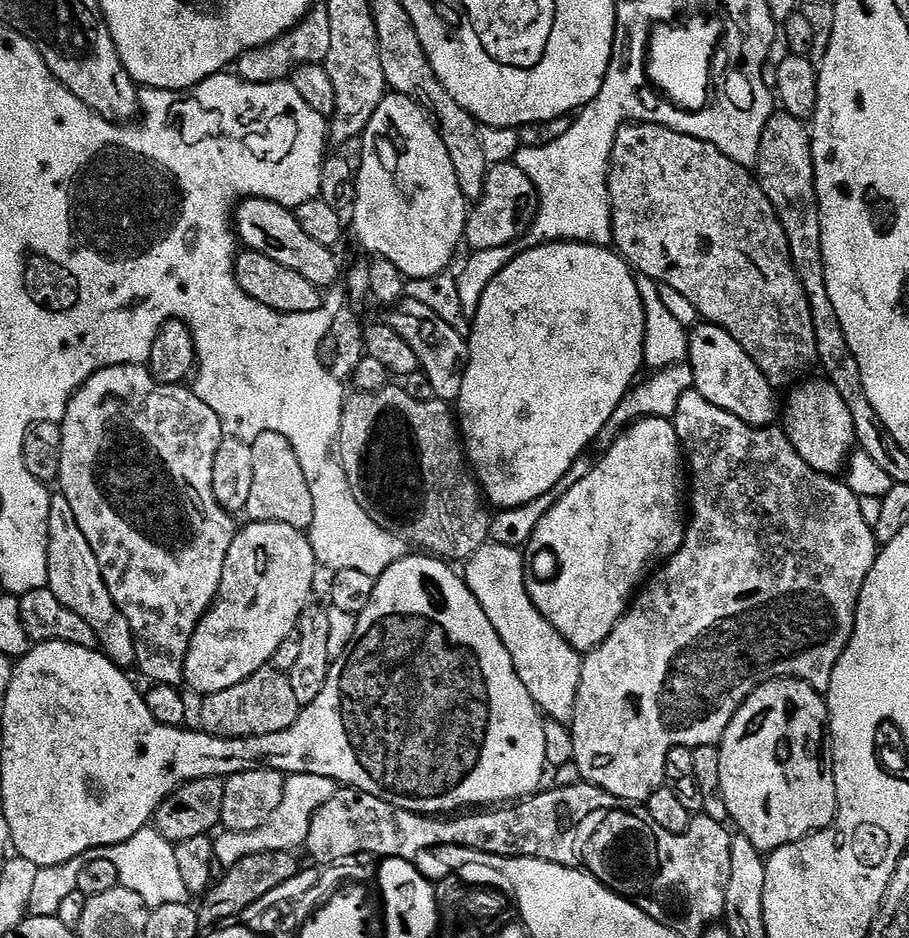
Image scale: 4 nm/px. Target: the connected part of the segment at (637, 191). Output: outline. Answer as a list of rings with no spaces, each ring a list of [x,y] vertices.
[[[633,122],[631,124],[626,124],[621,130],[615,133],[614,139],[611,143],[612,142],[612,148],[610,147],[611,160],[609,162],[609,170],[606,173],[606,183],[608,186],[608,201],[612,204],[612,244],[614,245],[615,251],[619,252],[636,272],[646,274],[650,277],[650,279],[655,280],[657,284],[663,286],[665,289],[673,288],[673,290],[676,291],[682,299],[689,300],[689,302],[692,303],[702,315],[704,315],[702,317],[705,321],[707,321],[707,323],[716,324],[727,334],[730,334],[730,337],[734,338],[734,341],[740,343],[745,351],[748,352],[750,359],[757,364],[758,370],[760,370],[765,378],[769,380],[773,388],[776,390],[781,390],[781,388],[788,390],[791,389],[797,382],[803,381],[800,379],[802,379],[812,367],[815,369],[818,364],[818,357],[816,355],[816,339],[814,338],[814,318],[810,314],[810,302],[806,298],[806,290],[802,286],[802,282],[798,278],[798,274],[792,265],[792,255],[790,254],[788,239],[786,238],[786,230],[782,230],[782,222],[778,222],[778,214],[774,210],[774,206],[770,202],[770,198],[768,198],[764,193],[765,185],[761,183],[761,181],[758,180],[757,177],[749,171],[749,169],[743,168],[742,165],[738,162],[734,162],[730,158],[726,158],[726,154],[722,154],[722,150],[718,150],[718,146],[714,146],[705,140],[699,140],[698,138],[675,132],[674,130],[668,128],[667,123],[664,122],[659,124],[645,122]]]

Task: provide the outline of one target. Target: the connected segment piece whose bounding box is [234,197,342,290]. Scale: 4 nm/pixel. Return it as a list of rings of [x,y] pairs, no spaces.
[[[249,197],[243,199],[234,212],[234,230],[239,241],[249,250],[266,255],[281,266],[295,270],[302,278],[321,290],[335,284],[342,274],[335,256],[320,240],[300,226],[295,213],[278,203]]]

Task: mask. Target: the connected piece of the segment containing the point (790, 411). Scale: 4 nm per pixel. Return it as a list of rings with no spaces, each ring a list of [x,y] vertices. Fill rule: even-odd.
[[[819,378],[810,388],[793,387],[789,391],[786,406],[782,408],[782,430],[792,441],[801,463],[811,471],[824,475],[837,475],[849,459],[851,448],[855,445],[856,431],[849,407],[834,385],[827,379]]]

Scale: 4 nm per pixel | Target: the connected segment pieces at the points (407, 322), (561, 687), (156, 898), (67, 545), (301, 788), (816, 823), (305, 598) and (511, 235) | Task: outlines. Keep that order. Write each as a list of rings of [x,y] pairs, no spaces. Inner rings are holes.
[[[409,297],[403,299],[399,307],[390,313],[392,314],[387,317],[386,322],[396,333],[402,335],[402,338],[409,343],[410,350],[417,355],[421,373],[426,376],[433,397],[449,404],[459,401],[463,372],[468,363],[467,339],[446,324],[436,312],[416,299]]]
[[[486,543],[464,566],[468,589],[478,598],[503,645],[510,652],[515,670],[536,705],[549,718],[569,725],[576,710],[583,657],[558,634],[556,628],[534,606],[525,586],[524,556],[518,548]]]
[[[149,826],[127,839],[106,849],[106,858],[116,864],[120,875],[119,885],[136,892],[144,900],[145,907],[153,910],[170,903],[187,904],[192,895],[180,875],[175,858],[175,845],[161,835],[159,829]]]
[[[63,494],[53,495],[52,513],[48,515],[48,586],[52,593],[78,618],[86,618],[90,630],[98,638],[104,655],[110,657],[119,668],[128,670],[136,663],[136,635],[132,632],[130,622],[120,613],[120,608],[110,594],[108,584],[104,580],[104,572],[100,569],[94,550],[90,550],[90,542],[86,542],[86,534],[78,530],[78,522],[74,518],[74,510],[70,502],[66,502]]]
[[[298,773],[289,775],[284,783],[284,797],[274,814],[266,818],[258,830],[246,830],[245,832],[222,832],[212,842],[212,850],[220,863],[231,866],[240,859],[247,859],[248,856],[266,856],[268,852],[291,852],[295,853],[296,848],[303,846],[313,835],[312,819],[319,808],[334,798],[338,785],[335,780],[319,776],[318,774]]]
[[[785,678],[782,680],[768,680],[762,686],[758,686],[744,700],[744,704],[734,714],[730,726],[724,731],[724,737],[720,739],[720,792],[726,802],[726,810],[731,823],[736,823],[739,835],[746,837],[761,854],[771,854],[787,844],[798,842],[804,836],[812,832],[821,832],[823,828],[829,828],[836,819],[836,783],[834,782],[834,770],[826,766],[826,760],[820,757],[820,751],[826,748],[826,733],[828,732],[828,706],[825,697],[815,692],[805,680]]]
[[[251,521],[246,526],[237,531],[234,542],[231,543],[223,567],[219,594],[196,627],[187,652],[185,685],[190,686],[199,696],[222,692],[252,676],[258,669],[267,667],[284,642],[290,636],[293,637],[303,612],[311,603],[310,594],[318,565],[307,535],[301,529],[286,523]]]
[[[514,162],[493,163],[488,169],[484,197],[471,205],[468,225],[464,231],[464,244],[472,252],[485,252],[512,244],[523,236],[528,225],[530,207],[534,204],[536,187]]]

